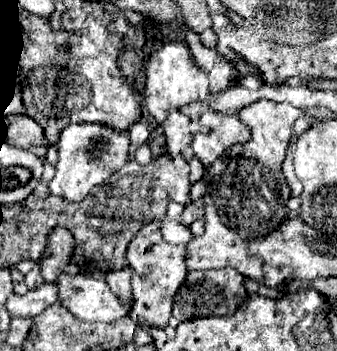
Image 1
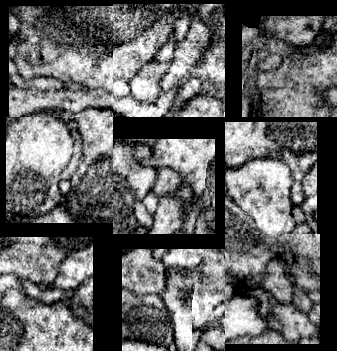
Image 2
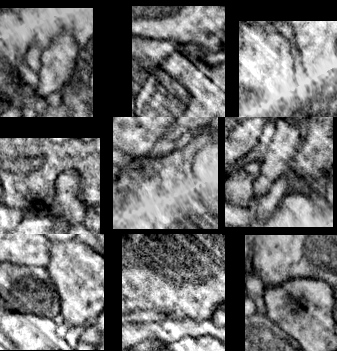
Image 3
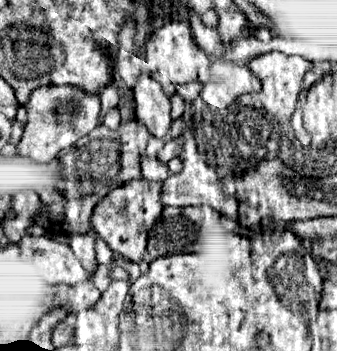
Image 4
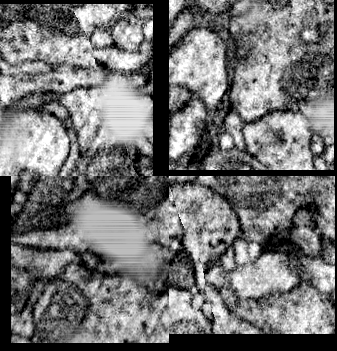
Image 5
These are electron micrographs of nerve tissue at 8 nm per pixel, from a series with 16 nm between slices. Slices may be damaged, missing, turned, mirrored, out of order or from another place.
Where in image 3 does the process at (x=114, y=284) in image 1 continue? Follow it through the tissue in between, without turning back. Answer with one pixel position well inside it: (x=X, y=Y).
(x=8, y=218)

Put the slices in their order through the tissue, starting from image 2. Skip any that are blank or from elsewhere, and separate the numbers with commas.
2, 5, 3, 1, 4

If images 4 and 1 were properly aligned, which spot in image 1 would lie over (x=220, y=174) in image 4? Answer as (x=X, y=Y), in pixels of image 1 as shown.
(x=241, y=235)

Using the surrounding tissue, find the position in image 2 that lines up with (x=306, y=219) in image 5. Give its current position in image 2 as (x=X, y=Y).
(x=281, y=266)

